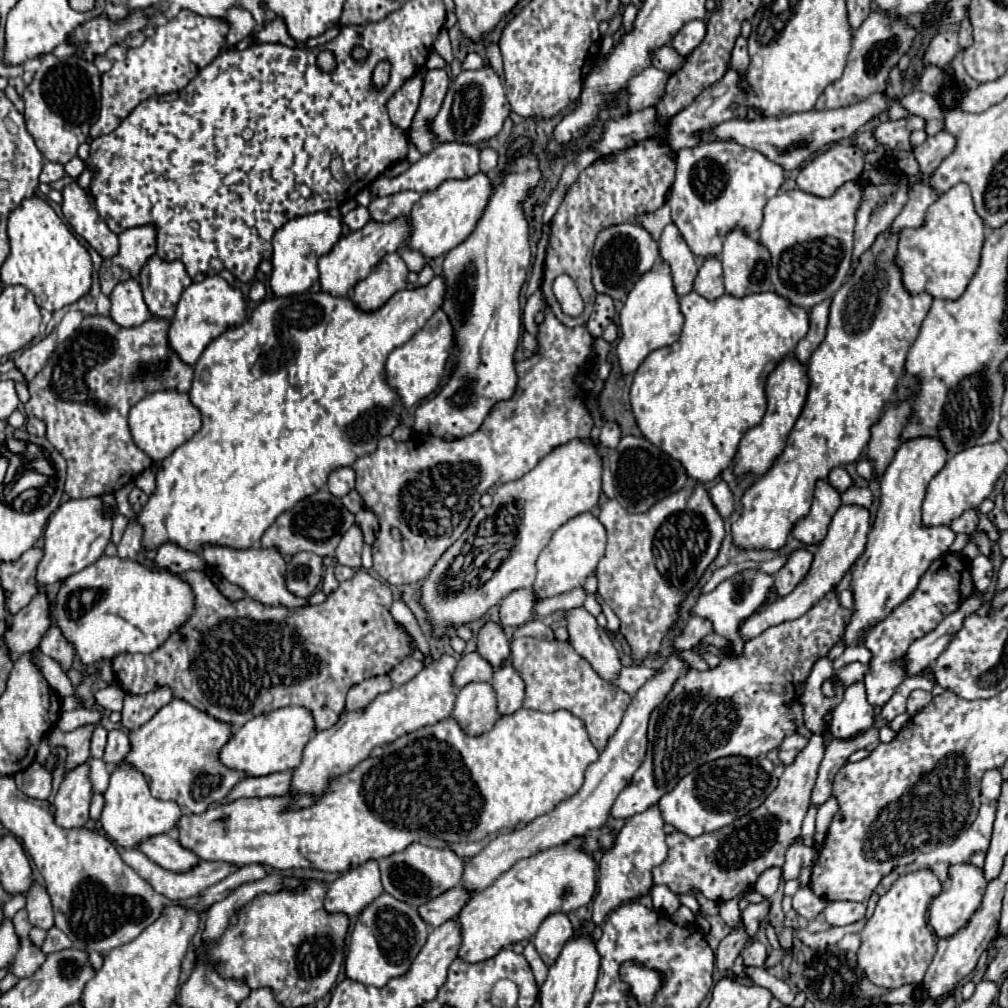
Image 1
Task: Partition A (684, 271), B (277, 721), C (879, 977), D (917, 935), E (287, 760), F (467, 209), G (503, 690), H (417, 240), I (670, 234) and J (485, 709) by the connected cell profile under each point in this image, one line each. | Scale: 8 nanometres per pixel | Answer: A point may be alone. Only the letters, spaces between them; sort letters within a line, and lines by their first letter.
A I
B E
C D
F H
G
J

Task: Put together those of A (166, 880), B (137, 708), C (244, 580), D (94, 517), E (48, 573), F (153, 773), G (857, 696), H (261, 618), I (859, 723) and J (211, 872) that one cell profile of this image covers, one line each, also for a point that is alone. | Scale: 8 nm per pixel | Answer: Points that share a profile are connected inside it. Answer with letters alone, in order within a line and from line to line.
A J
B
C
D E
F
G I
H

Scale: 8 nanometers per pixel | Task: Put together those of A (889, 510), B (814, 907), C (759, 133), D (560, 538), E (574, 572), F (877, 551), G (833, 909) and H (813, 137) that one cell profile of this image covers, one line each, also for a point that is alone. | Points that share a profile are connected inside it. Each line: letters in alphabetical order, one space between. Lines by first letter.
A F
B
C H
D E
G

